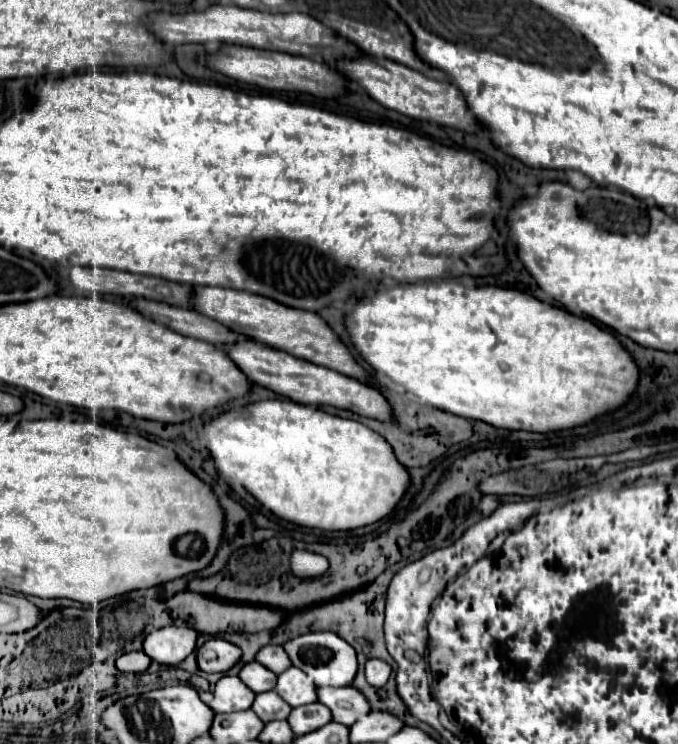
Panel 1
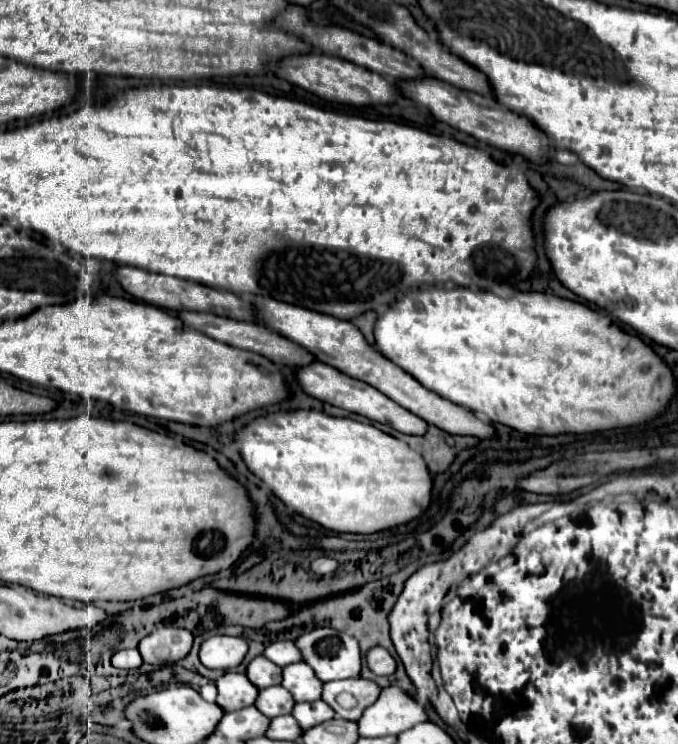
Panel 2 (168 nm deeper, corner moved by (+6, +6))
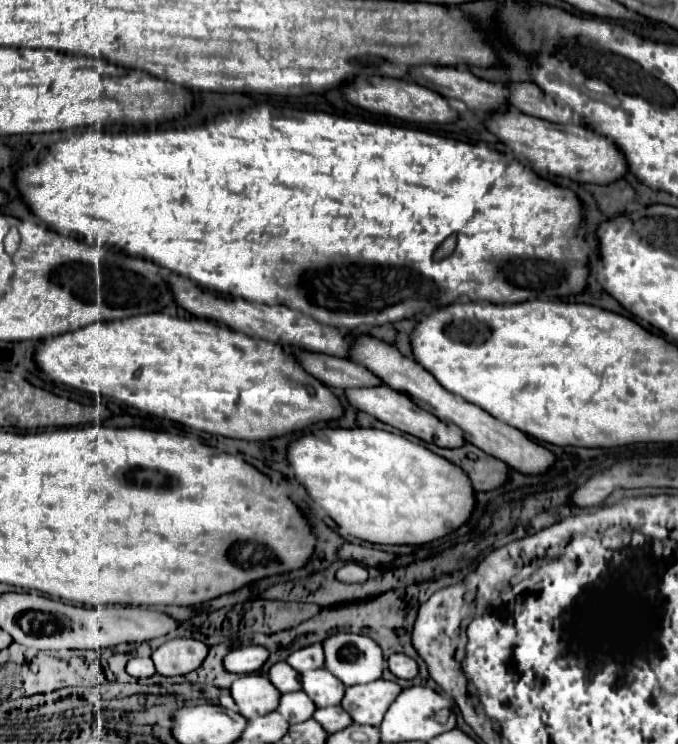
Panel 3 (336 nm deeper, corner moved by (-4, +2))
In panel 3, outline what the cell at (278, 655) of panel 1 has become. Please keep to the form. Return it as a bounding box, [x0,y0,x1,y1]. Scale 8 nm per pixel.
[287,644,323,672]

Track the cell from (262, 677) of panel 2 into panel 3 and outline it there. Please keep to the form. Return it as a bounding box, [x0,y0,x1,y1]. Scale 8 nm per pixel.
[269,662,301,692]

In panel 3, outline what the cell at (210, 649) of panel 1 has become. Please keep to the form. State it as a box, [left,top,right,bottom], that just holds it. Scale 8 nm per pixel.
[223,644,269,674]

